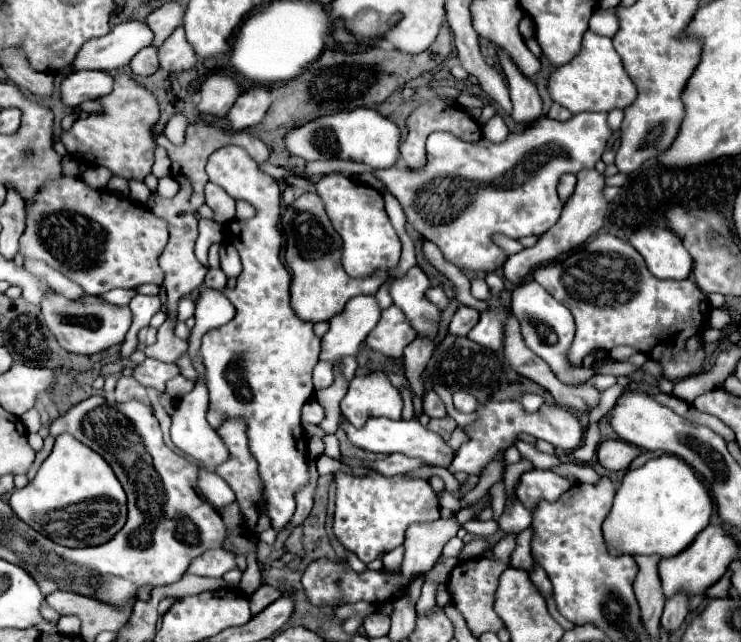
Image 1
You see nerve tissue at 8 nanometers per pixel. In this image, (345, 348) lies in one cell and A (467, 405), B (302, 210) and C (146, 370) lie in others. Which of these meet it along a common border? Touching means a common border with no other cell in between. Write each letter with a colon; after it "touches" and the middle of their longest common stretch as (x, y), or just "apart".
A: apart
B: touches (348, 300)
C: apart

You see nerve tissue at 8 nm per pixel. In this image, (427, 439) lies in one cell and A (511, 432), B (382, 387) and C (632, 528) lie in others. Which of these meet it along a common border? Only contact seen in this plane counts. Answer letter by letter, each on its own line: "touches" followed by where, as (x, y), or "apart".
A: touches (452, 459)
B: touches (370, 417)
C: apart

